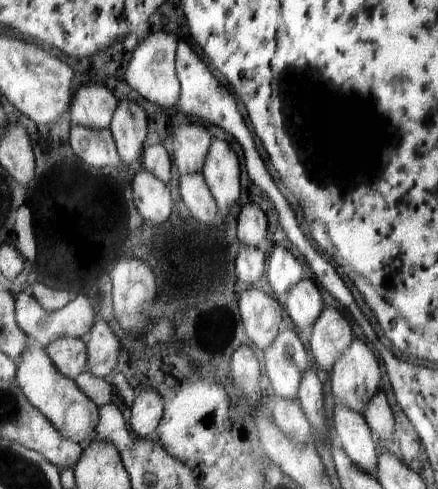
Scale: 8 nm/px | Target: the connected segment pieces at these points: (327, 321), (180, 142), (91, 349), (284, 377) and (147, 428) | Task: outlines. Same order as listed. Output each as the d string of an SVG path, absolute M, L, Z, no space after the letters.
M325 306L313 322L311 333L310 350L320 369L329 374L337 356L354 338L350 323L338 309Z
M186 124L174 132L174 164L180 174L200 173L210 148L210 134L202 126Z
M96 319L94 326L84 339L87 345L88 372L94 376L108 379L108 374L118 362L118 340L106 322Z
M282 327L264 351L264 368L275 397L296 399L303 372L310 366L298 331Z
M148 388L135 397L131 407L130 424L138 436L147 438L157 429L164 410L159 390Z

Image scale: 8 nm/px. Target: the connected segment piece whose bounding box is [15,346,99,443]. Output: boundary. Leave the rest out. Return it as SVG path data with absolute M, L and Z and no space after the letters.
M40 346L39 348L27 347L20 358L16 360L16 366L16 382L27 395L27 399L55 425L58 431L68 441L75 443L90 440L90 436L98 426L99 407L96 406L91 397L86 396L81 391L79 385L71 377L64 376L55 367L45 348Z

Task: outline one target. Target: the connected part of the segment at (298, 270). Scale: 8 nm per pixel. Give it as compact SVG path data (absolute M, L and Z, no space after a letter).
M276 244L267 260L265 276L275 294L275 299L284 307L286 296L292 286L305 275L302 260L289 245Z

